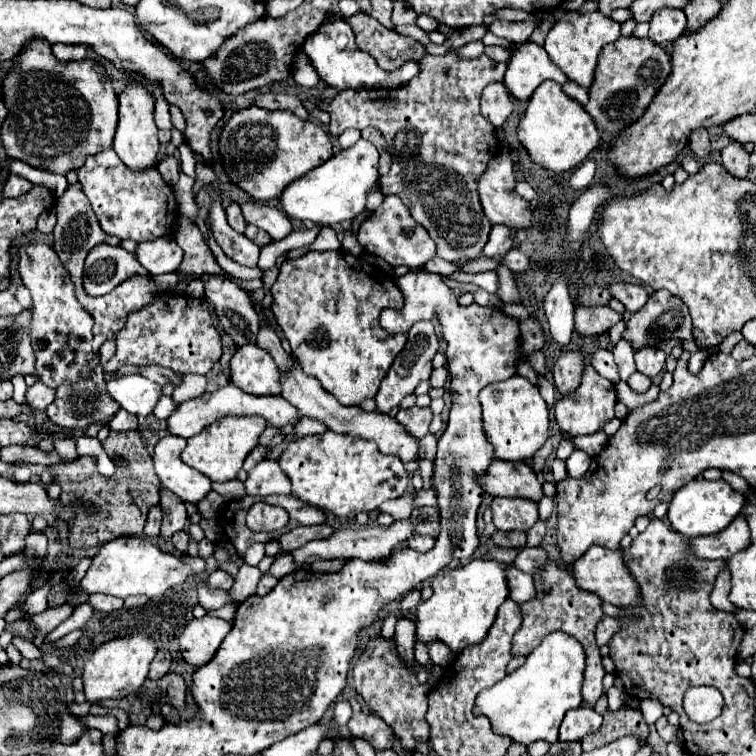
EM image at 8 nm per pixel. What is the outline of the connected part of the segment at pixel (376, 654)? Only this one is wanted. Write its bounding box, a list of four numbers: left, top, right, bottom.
[354,636,428,752]

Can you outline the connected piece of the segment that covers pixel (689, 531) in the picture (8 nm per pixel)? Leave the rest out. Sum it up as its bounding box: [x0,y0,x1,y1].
[668,480,744,536]

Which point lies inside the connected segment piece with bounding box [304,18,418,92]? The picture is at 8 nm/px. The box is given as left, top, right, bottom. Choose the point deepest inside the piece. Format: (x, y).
(339, 62)

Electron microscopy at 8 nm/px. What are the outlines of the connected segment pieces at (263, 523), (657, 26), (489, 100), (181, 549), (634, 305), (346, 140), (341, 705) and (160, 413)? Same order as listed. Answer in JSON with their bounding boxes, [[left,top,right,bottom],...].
[[248,502,288,532],[648,8,686,46],[480,82,512,128],[172,530,190,556],[608,282,648,314],[338,130,360,148],[334,700,352,726],[152,396,176,420]]

